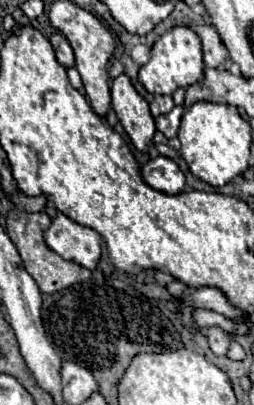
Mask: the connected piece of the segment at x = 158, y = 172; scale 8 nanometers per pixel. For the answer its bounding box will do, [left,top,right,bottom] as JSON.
[142,155,186,195]

